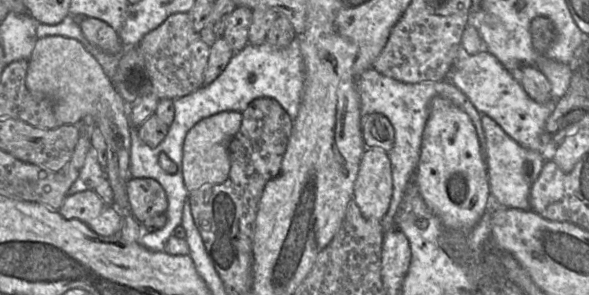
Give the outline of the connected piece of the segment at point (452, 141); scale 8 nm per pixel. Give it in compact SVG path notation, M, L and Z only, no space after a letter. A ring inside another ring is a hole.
M436 96L429 105L419 162L414 178L427 206L448 227L473 228L487 210L492 196L488 168L470 117L450 100Z

